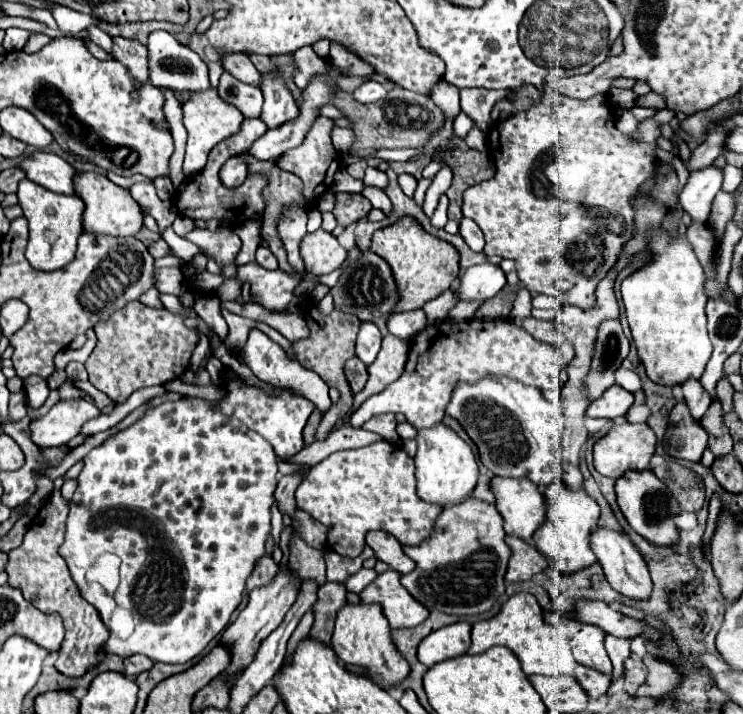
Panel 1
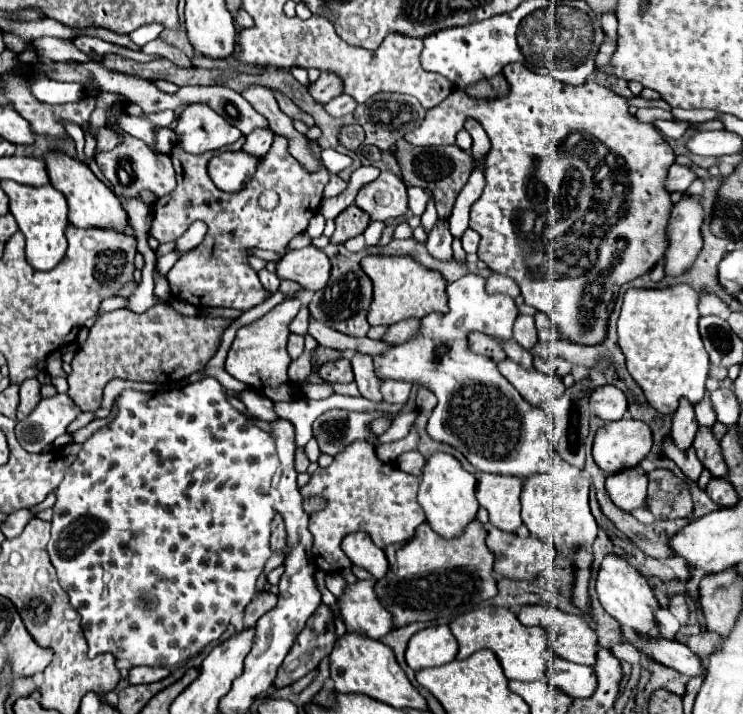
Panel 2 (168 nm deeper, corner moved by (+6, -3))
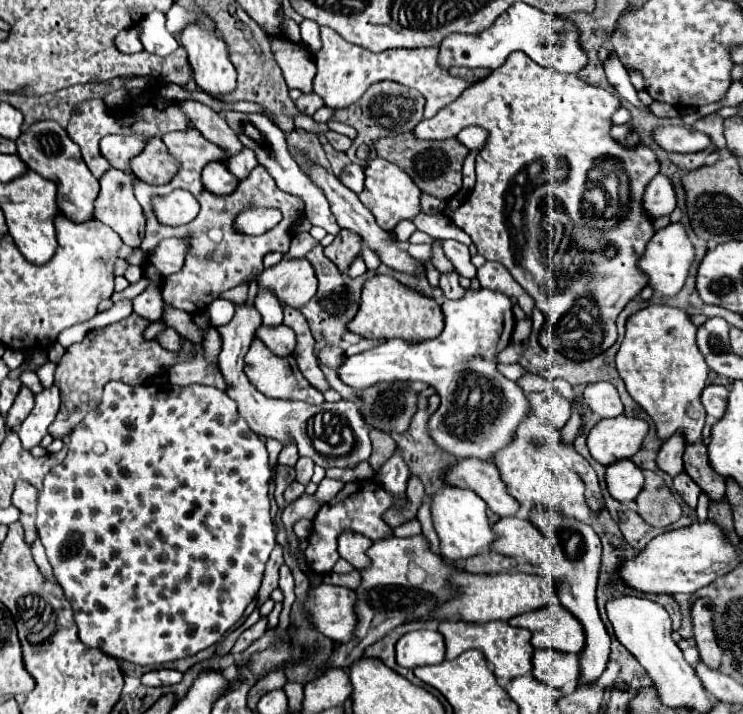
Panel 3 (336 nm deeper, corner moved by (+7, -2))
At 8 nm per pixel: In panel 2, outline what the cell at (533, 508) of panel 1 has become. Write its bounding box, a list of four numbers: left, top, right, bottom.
[476,471,522,531]

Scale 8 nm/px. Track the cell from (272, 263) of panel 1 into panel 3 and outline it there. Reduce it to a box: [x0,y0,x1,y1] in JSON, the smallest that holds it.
[255,288,283,326]

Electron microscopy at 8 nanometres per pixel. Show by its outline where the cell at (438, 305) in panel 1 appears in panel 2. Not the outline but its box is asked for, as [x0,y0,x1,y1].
[382,319,420,345]

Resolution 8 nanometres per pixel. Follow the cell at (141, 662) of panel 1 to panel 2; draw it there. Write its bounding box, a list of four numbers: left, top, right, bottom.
[130,667,170,685]

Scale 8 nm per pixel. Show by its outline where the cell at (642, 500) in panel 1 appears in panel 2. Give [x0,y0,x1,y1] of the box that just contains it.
[606,465,648,511]

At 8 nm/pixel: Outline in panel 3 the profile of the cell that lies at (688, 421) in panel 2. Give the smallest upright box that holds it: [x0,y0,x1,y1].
[657,434,685,476]

